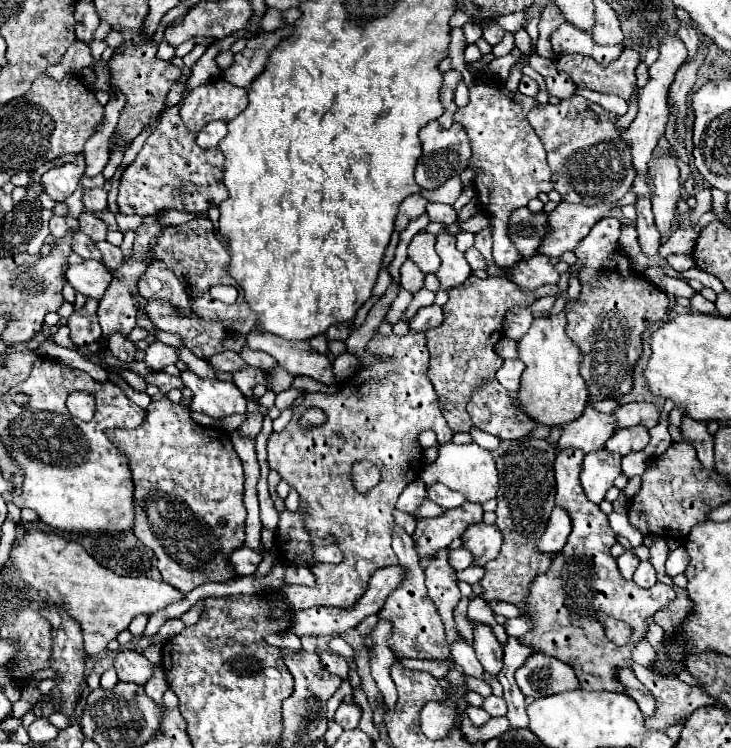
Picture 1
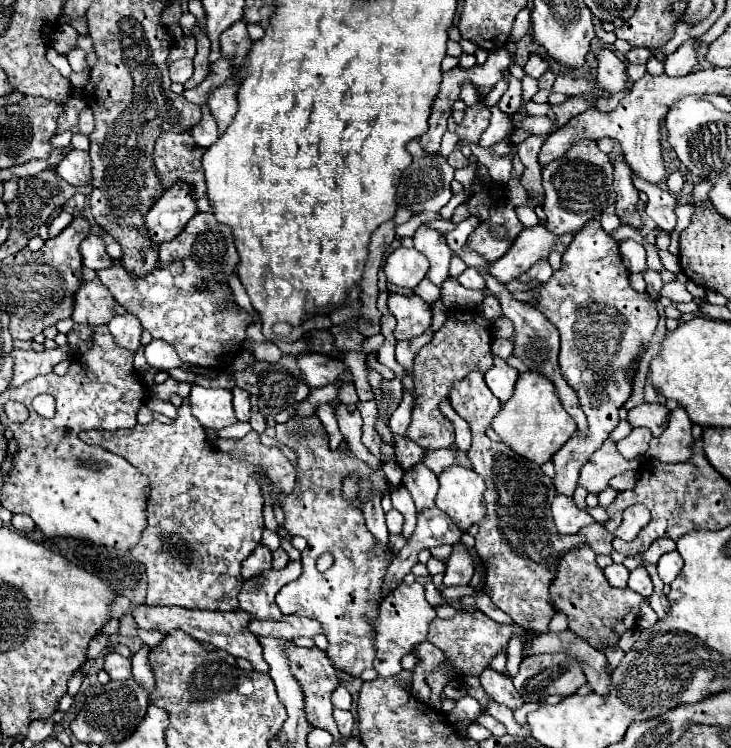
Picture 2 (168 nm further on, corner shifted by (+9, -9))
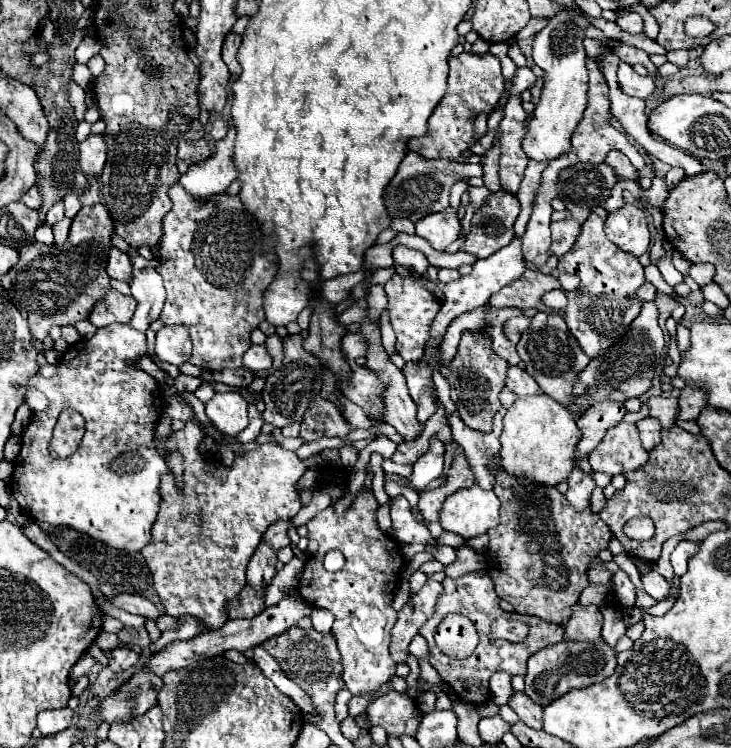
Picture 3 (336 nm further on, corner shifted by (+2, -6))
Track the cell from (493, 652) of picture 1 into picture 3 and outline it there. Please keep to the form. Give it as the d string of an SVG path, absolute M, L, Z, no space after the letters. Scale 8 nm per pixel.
M516 692L514 698L510 700L510 708L520 716L520 720L534 728L534 730L542 730L542 706L534 704L526 694Z

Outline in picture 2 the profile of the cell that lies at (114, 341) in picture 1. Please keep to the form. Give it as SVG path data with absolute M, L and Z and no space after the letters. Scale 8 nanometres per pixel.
M131 313L117 315L109 321L107 327L109 327L117 347L125 347L127 351L133 351L133 353L139 349L139 339L141 339L143 329L135 315L131 315Z

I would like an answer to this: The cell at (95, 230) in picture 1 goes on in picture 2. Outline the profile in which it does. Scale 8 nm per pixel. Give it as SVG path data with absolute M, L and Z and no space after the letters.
M89 233L83 239L79 251L81 251L81 257L83 257L83 265L89 267L89 269L105 269L105 267L111 265L111 257L105 251L105 243L95 233Z

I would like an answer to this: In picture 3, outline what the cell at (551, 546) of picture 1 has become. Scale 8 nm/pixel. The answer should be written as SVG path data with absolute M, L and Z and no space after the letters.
M578 466L572 470L570 478L568 478L568 492L566 492L566 498L568 502L576 508L576 510L584 510L588 504L590 504L590 494L594 490L594 480L592 480L592 474L588 472L582 472Z

